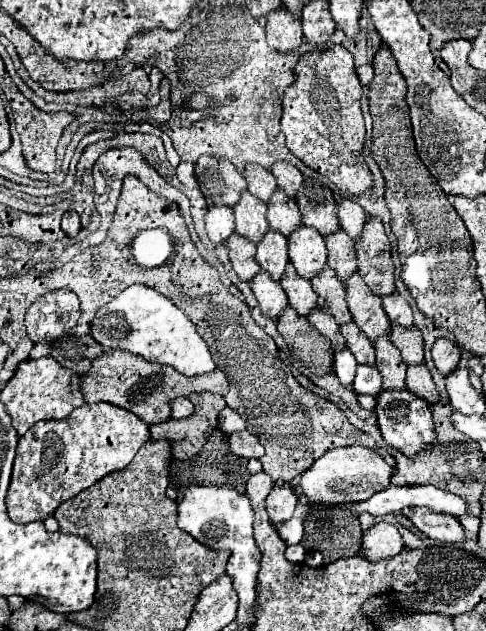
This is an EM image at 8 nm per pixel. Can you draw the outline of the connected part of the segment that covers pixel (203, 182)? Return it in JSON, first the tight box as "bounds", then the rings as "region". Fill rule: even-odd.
{"bounds":[196,155,248,207],"region":[[[202,155],[196,163],[198,169],[198,185],[208,205],[228,205],[234,207],[238,197],[248,187],[242,173],[228,161]]]}

